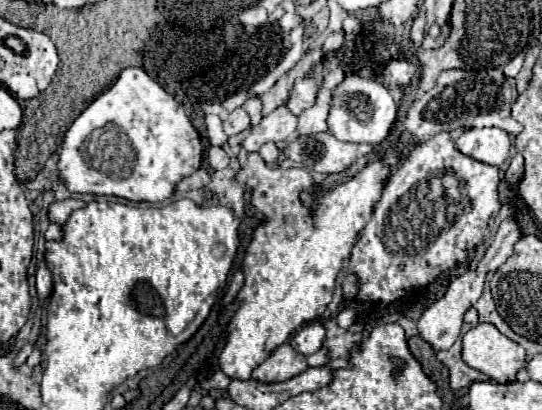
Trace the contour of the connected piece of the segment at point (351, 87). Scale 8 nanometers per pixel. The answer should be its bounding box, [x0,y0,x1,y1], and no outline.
[328,76,398,146]

